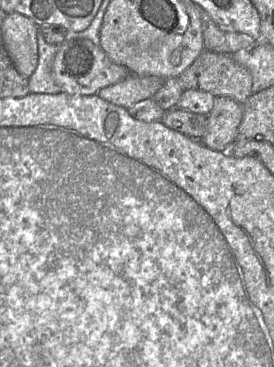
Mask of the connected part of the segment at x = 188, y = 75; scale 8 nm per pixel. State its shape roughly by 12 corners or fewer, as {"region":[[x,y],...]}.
{"region":[[204,50],[177,77],[243,104],[252,77],[230,54]]}

